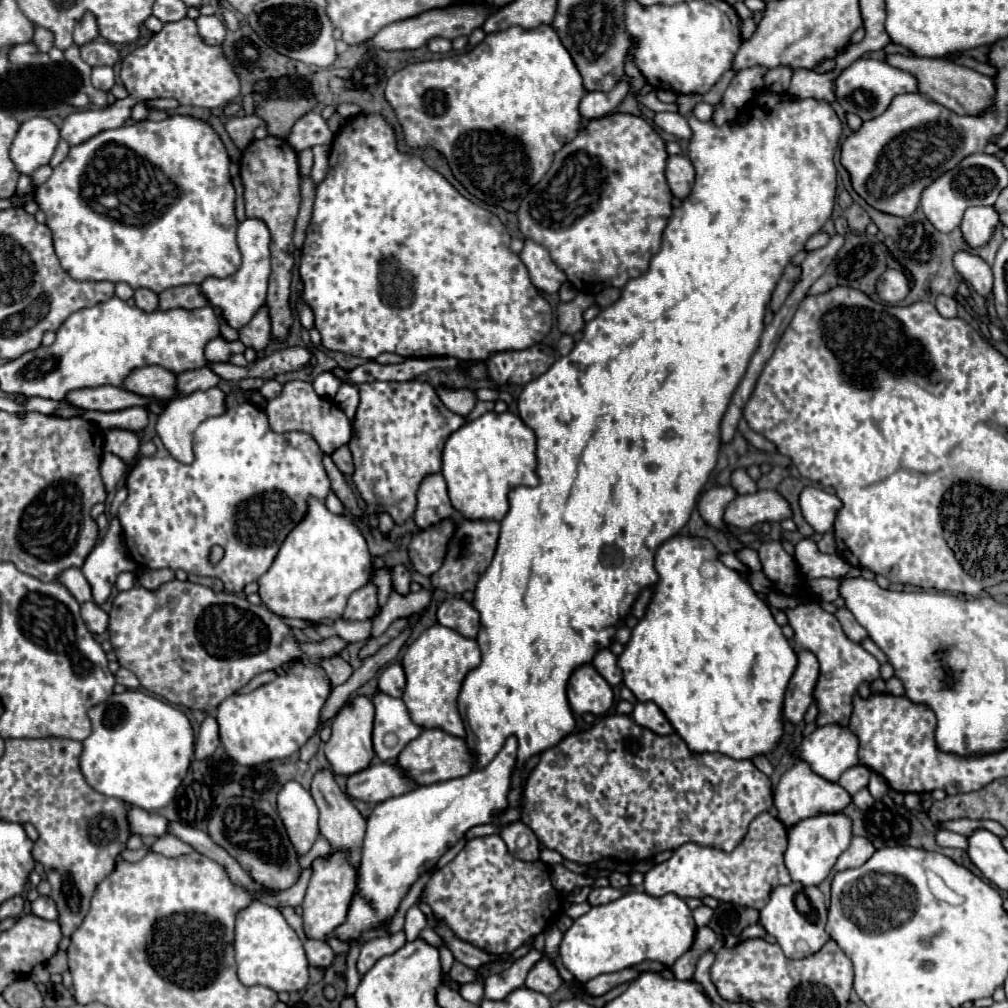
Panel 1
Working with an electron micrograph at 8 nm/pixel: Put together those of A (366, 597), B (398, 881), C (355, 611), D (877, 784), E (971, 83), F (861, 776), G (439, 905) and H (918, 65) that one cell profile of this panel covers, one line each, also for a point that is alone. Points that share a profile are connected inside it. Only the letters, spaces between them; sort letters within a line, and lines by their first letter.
A C
B
D
E H
F
G

